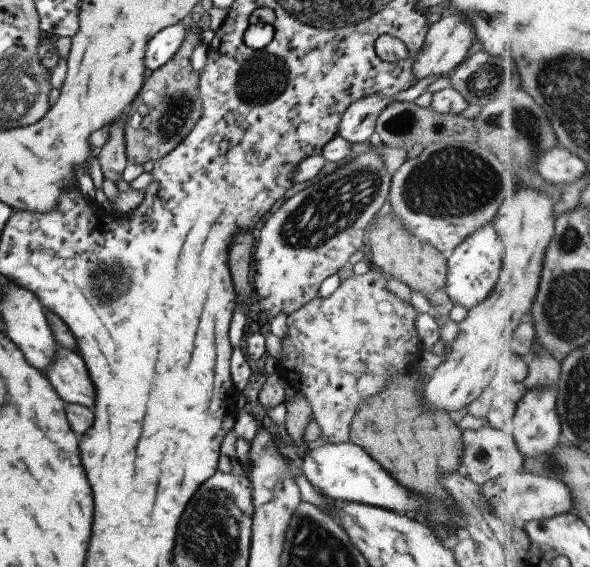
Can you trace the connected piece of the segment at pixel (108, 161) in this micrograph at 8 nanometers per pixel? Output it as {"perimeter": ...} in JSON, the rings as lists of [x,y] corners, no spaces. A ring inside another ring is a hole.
{"perimeter":[[[120,116],[107,126],[107,142],[96,152],[102,178],[116,183],[121,180],[121,171],[125,168],[126,159],[124,132],[120,129]]]}

